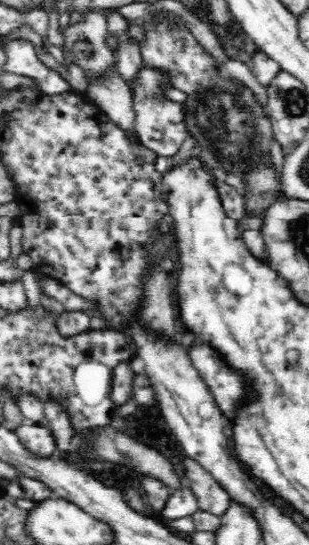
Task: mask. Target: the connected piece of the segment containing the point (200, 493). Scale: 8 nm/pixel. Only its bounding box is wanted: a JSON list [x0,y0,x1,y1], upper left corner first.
[184,456,233,519]

